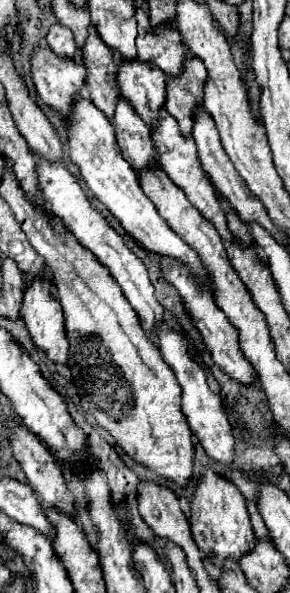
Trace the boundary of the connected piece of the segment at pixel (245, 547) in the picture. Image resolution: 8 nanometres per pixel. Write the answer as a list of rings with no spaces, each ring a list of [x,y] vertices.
[[[206,471],[206,475],[194,487],[194,499],[190,505],[190,525],[200,551],[204,551],[206,557],[220,569],[224,567],[226,559],[240,561],[256,545],[246,499],[230,481],[216,475],[214,471]]]

